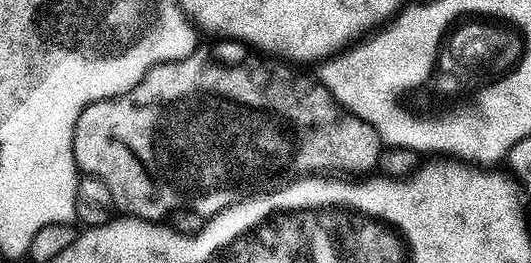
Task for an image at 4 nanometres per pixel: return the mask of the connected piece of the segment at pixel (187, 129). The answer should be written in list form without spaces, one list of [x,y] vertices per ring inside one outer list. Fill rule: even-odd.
[[[194,53],[183,57],[179,61],[171,61],[170,63],[160,63],[150,69],[143,77],[143,81],[139,81],[139,85],[135,85],[135,89],[131,89],[125,95],[120,95],[114,99],[104,99],[103,101],[95,101],[91,105],[87,105],[87,109],[83,109],[83,113],[79,117],[79,121],[75,125],[75,133],[73,134],[73,156],[77,162],[78,172],[82,176],[90,179],[98,179],[103,181],[103,185],[107,185],[107,190],[111,192],[114,198],[116,210],[122,216],[131,219],[147,219],[150,221],[165,221],[169,218],[169,212],[177,211],[181,207],[191,209],[195,213],[203,216],[217,215],[223,209],[227,209],[237,200],[246,198],[254,189],[260,188],[264,179],[273,179],[276,175],[289,175],[285,177],[308,177],[318,173],[369,173],[378,166],[380,161],[380,153],[383,148],[379,133],[375,133],[375,129],[371,129],[371,125],[367,125],[367,121],[363,121],[359,117],[355,117],[344,107],[340,107],[333,94],[323,86],[316,78],[313,79],[309,75],[300,75],[300,70],[294,69],[288,62],[274,61],[269,57],[257,57],[261,59],[253,59],[250,63],[237,63],[234,67],[224,67],[221,63],[216,63],[213,59],[208,59],[202,53]],[[121,141],[127,143],[129,153],[135,157],[135,161],[139,163],[133,175],[127,175],[127,179],[121,183]],[[153,157],[159,163],[157,167],[153,167]],[[149,171],[163,171],[169,175],[169,181],[151,181],[149,177],[145,177]]]

